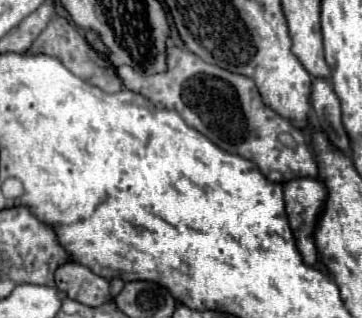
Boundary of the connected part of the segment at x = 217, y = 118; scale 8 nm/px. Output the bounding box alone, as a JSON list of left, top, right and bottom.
[118,45,318,183]

